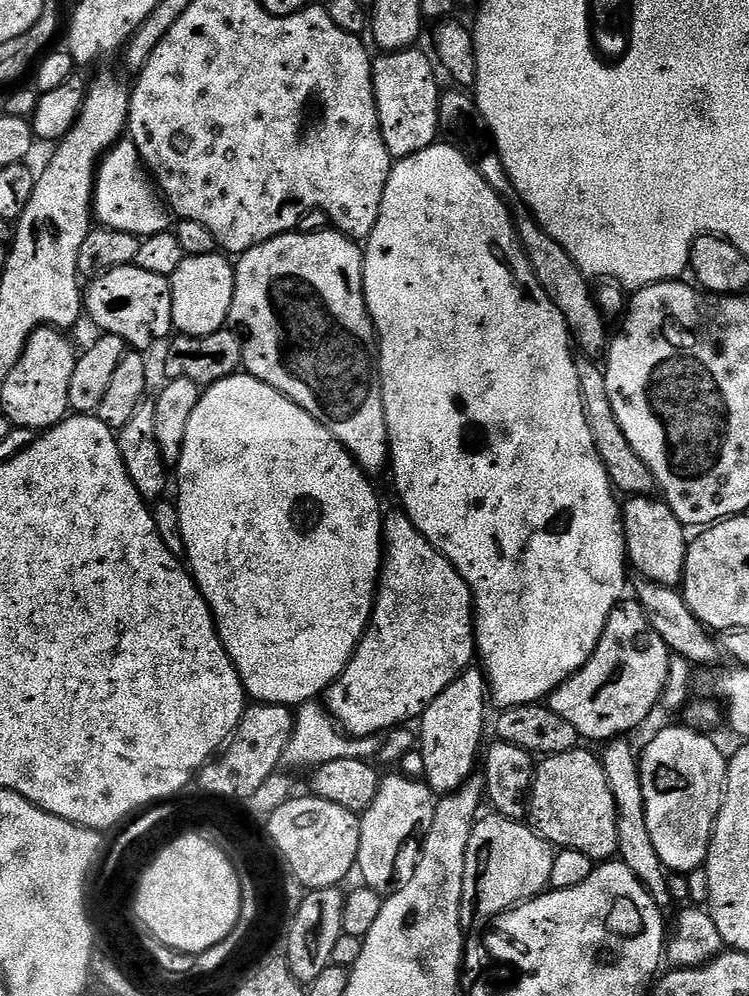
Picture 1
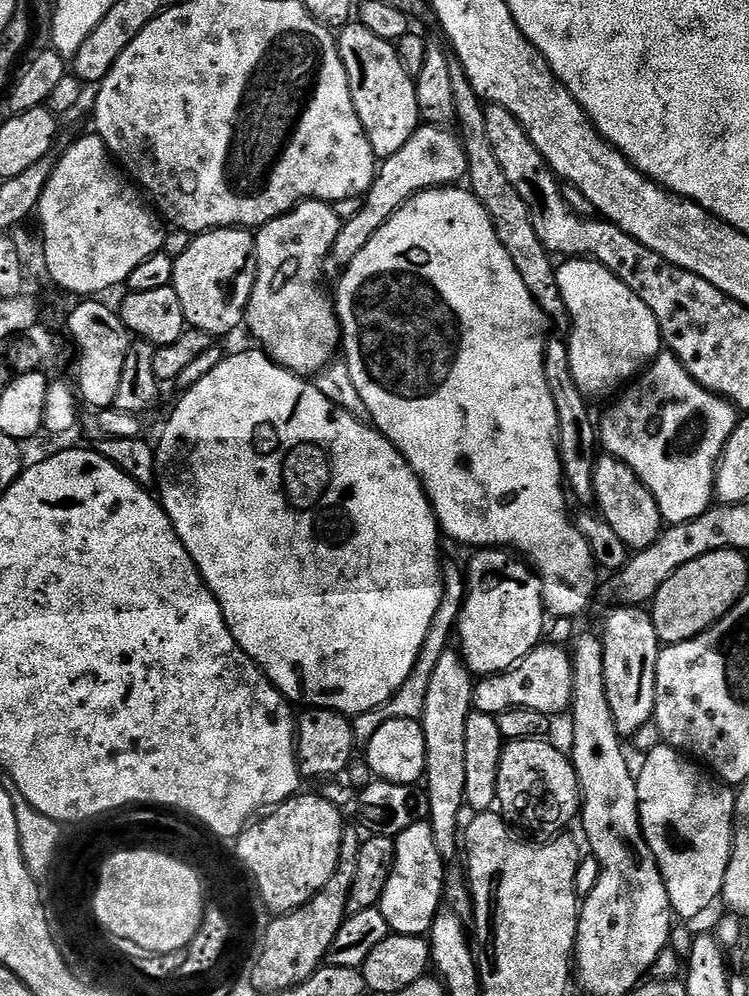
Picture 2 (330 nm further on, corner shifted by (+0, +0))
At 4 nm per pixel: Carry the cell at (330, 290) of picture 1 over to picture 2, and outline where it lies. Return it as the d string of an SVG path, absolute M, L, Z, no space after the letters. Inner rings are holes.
M305 200L291 208L286 214L282 214L278 218L271 220L269 224L264 225L255 233L254 239L256 242L256 277L254 278L254 286L252 293L248 299L248 305L244 307L244 324L248 332L257 340L259 347L262 349L264 355L270 357L276 364L281 364L287 372L295 372L298 376L305 378L311 377L313 374L320 372L327 364L331 364L334 357L337 355L338 349L342 344L342 329L340 321L336 319L336 310L333 301L324 293L324 288L320 283L326 277L326 265L328 263L328 255L334 246L334 242L340 233L341 220L337 214L334 214L331 203L323 200Z

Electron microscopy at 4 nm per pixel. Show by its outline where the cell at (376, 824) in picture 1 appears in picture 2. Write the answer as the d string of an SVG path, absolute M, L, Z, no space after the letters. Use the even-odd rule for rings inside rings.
M417 819L402 834L398 834L396 841L396 865L390 870L390 878L386 881L386 890L382 890L379 910L382 918L386 918L389 933L397 936L427 937L432 931L432 923L446 900L446 861L438 854L438 845L434 842L434 830L427 819Z

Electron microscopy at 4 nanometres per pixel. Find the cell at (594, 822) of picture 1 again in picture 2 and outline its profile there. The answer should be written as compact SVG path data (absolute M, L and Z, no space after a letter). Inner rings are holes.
M544 738L510 740L505 743L498 762L498 790L496 802L509 825L521 824L536 832L560 834L572 819L582 812L582 797L578 774L571 759L564 756Z

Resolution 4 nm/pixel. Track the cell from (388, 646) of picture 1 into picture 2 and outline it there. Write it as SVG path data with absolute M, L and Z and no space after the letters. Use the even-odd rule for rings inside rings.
M480 550L473 556L476 557L466 564L464 604L454 632L458 640L460 636L458 651L465 668L483 678L510 671L518 661L526 658L526 654L536 649L546 632L546 609L540 577L523 559L517 558L508 550Z

